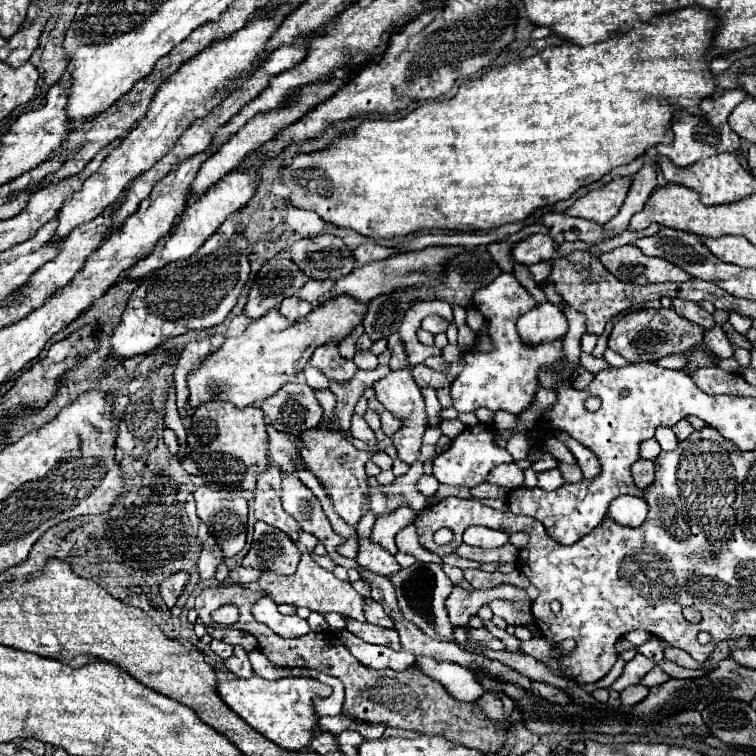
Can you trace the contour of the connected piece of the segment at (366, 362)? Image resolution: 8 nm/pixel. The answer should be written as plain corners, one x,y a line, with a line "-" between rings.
358,349
354,353
354,363
360,367
360,369
374,369
378,365
378,357
370,351
370,349

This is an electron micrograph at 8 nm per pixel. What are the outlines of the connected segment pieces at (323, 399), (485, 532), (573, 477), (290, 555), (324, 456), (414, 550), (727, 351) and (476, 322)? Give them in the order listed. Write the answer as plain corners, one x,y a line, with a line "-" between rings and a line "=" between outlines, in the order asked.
314,389
316,397
318,397
318,403
322,405
324,409
324,419
326,421
332,421
334,419
334,405
336,405
336,397
330,389
=
468,527
464,531
464,543
474,547
502,547
504,543
508,543
508,535
492,531
488,527
=
560,463
560,465
558,465
558,469
560,469
560,473
562,473
564,481
568,481
568,483
582,481
582,477
584,477
578,465
566,465
566,463
=
256,521
252,547
246,553
242,565
290,575
296,571
300,555
300,549
294,541
290,541
290,537
286,537
286,533
274,529
272,525
=
318,425
314,429
302,431
298,435
296,449
298,449
304,465
316,475
316,479
320,481
320,485
330,495
334,511
340,515
340,519
344,519
348,525
356,527
358,519
370,509
366,471
364,471
364,465
370,459
368,451
358,451
338,431
328,429
324,425
=
414,525
404,527
398,535
396,535
396,545
400,551
404,553
412,553
418,561
426,561
426,563
442,563
442,559
436,553
430,553
428,549
422,549
422,545
418,543
418,535
=
714,325
704,333
704,343
718,355
718,357
732,357
732,343
726,337
726,333
=
474,306
467,309
467,325
475,333
479,333
485,323
483,315

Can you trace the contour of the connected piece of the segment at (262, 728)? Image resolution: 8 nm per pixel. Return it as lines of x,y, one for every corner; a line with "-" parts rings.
250,677
250,679
232,679
232,681
218,681
216,691
220,699
238,715
242,717
250,727
254,727
258,733
262,733
266,739
274,741
276,745
288,749
288,751
300,751
306,749
310,743
312,733
316,731
318,717
312,709
314,697
328,697
332,689
328,685
322,685
316,679
308,677
286,677
278,681
266,681
262,677

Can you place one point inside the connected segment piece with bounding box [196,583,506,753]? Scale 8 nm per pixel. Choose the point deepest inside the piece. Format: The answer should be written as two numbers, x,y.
408,699

